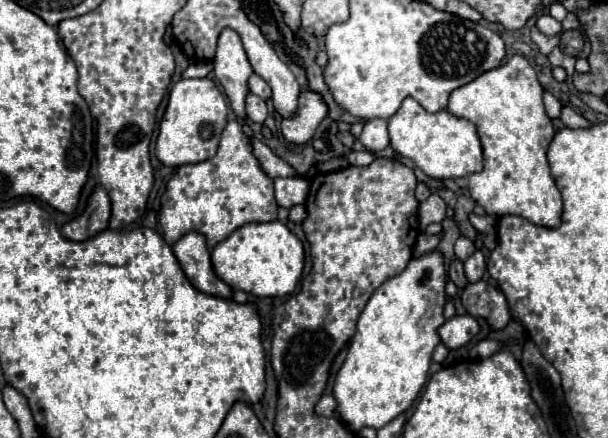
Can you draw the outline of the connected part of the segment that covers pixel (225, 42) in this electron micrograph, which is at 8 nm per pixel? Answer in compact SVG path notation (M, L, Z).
M224 28L218 36L214 72L230 100L234 114L244 120L244 100L248 94L248 78L252 76L252 66L246 58L238 32L232 28Z

